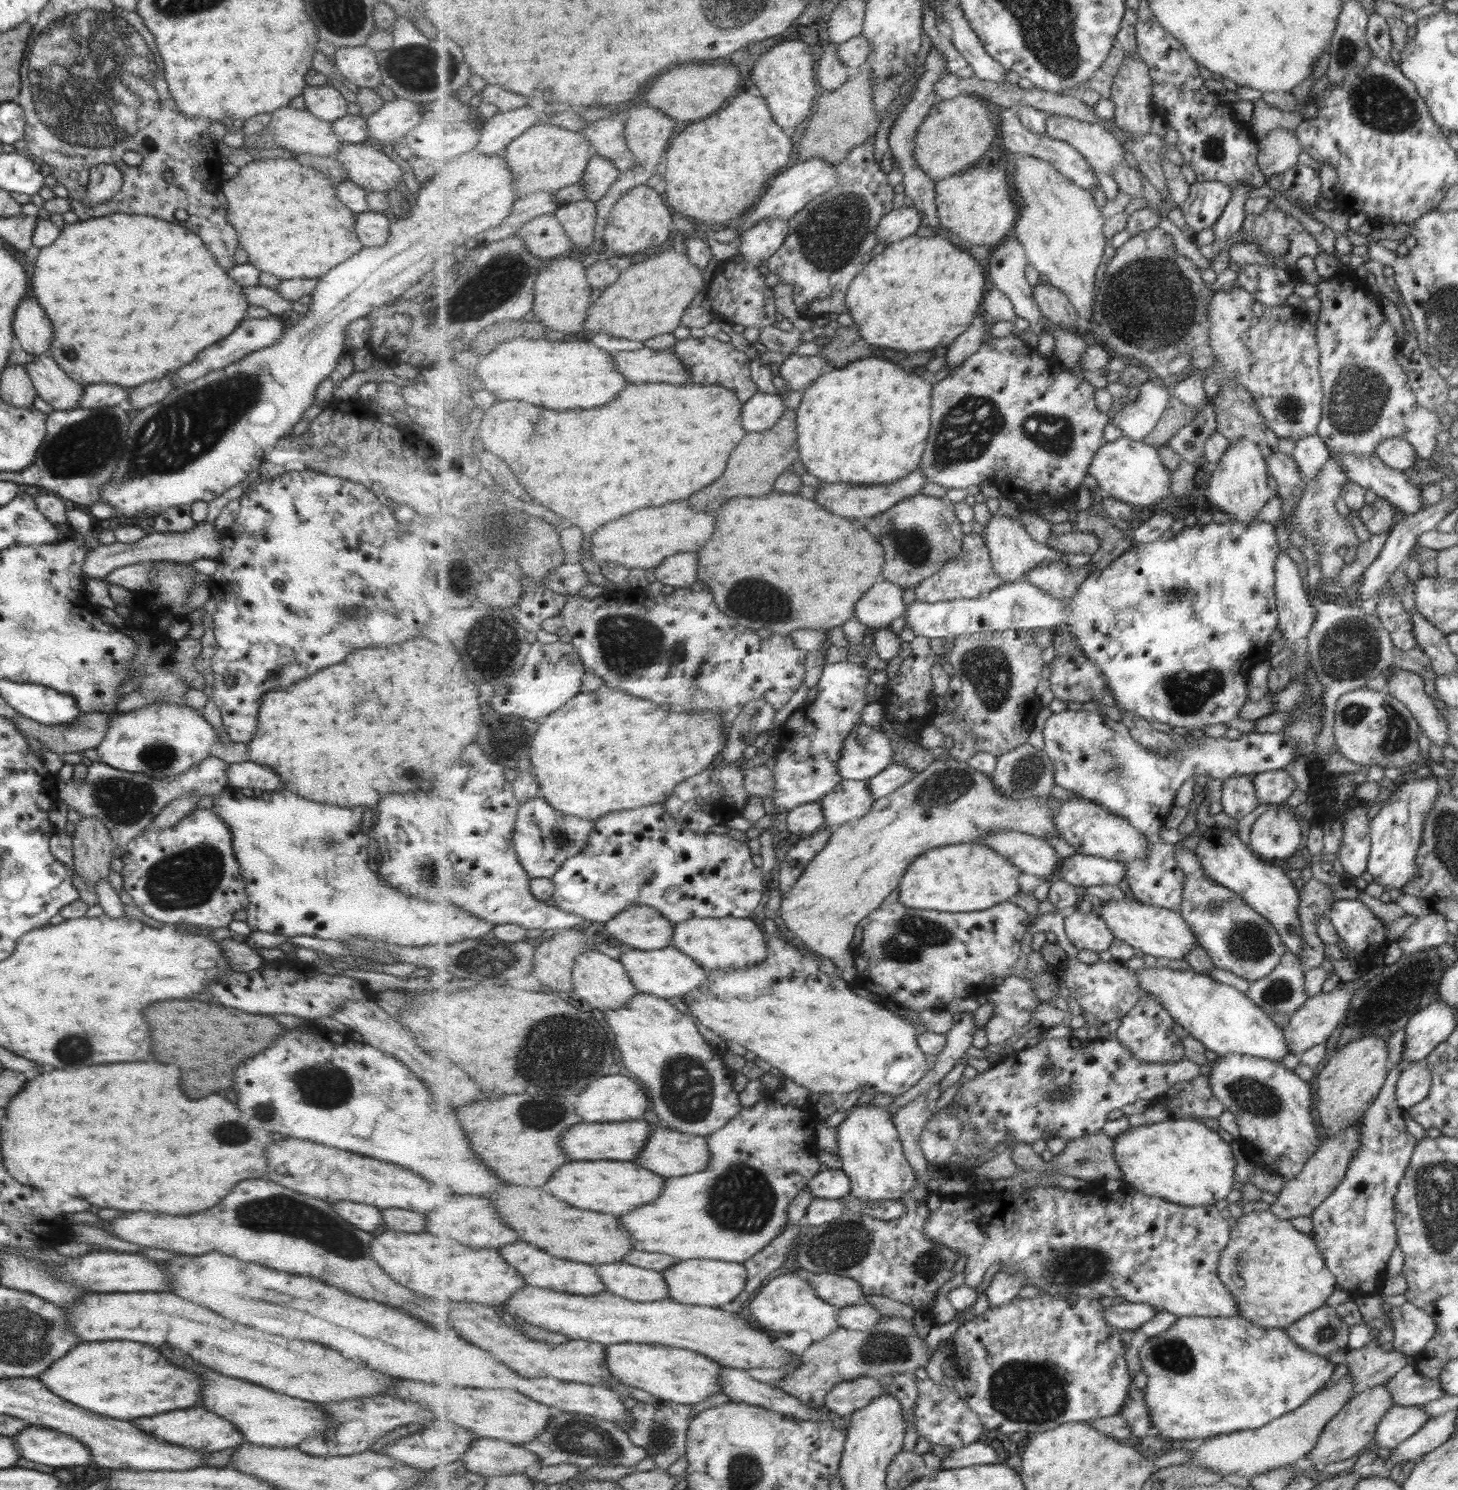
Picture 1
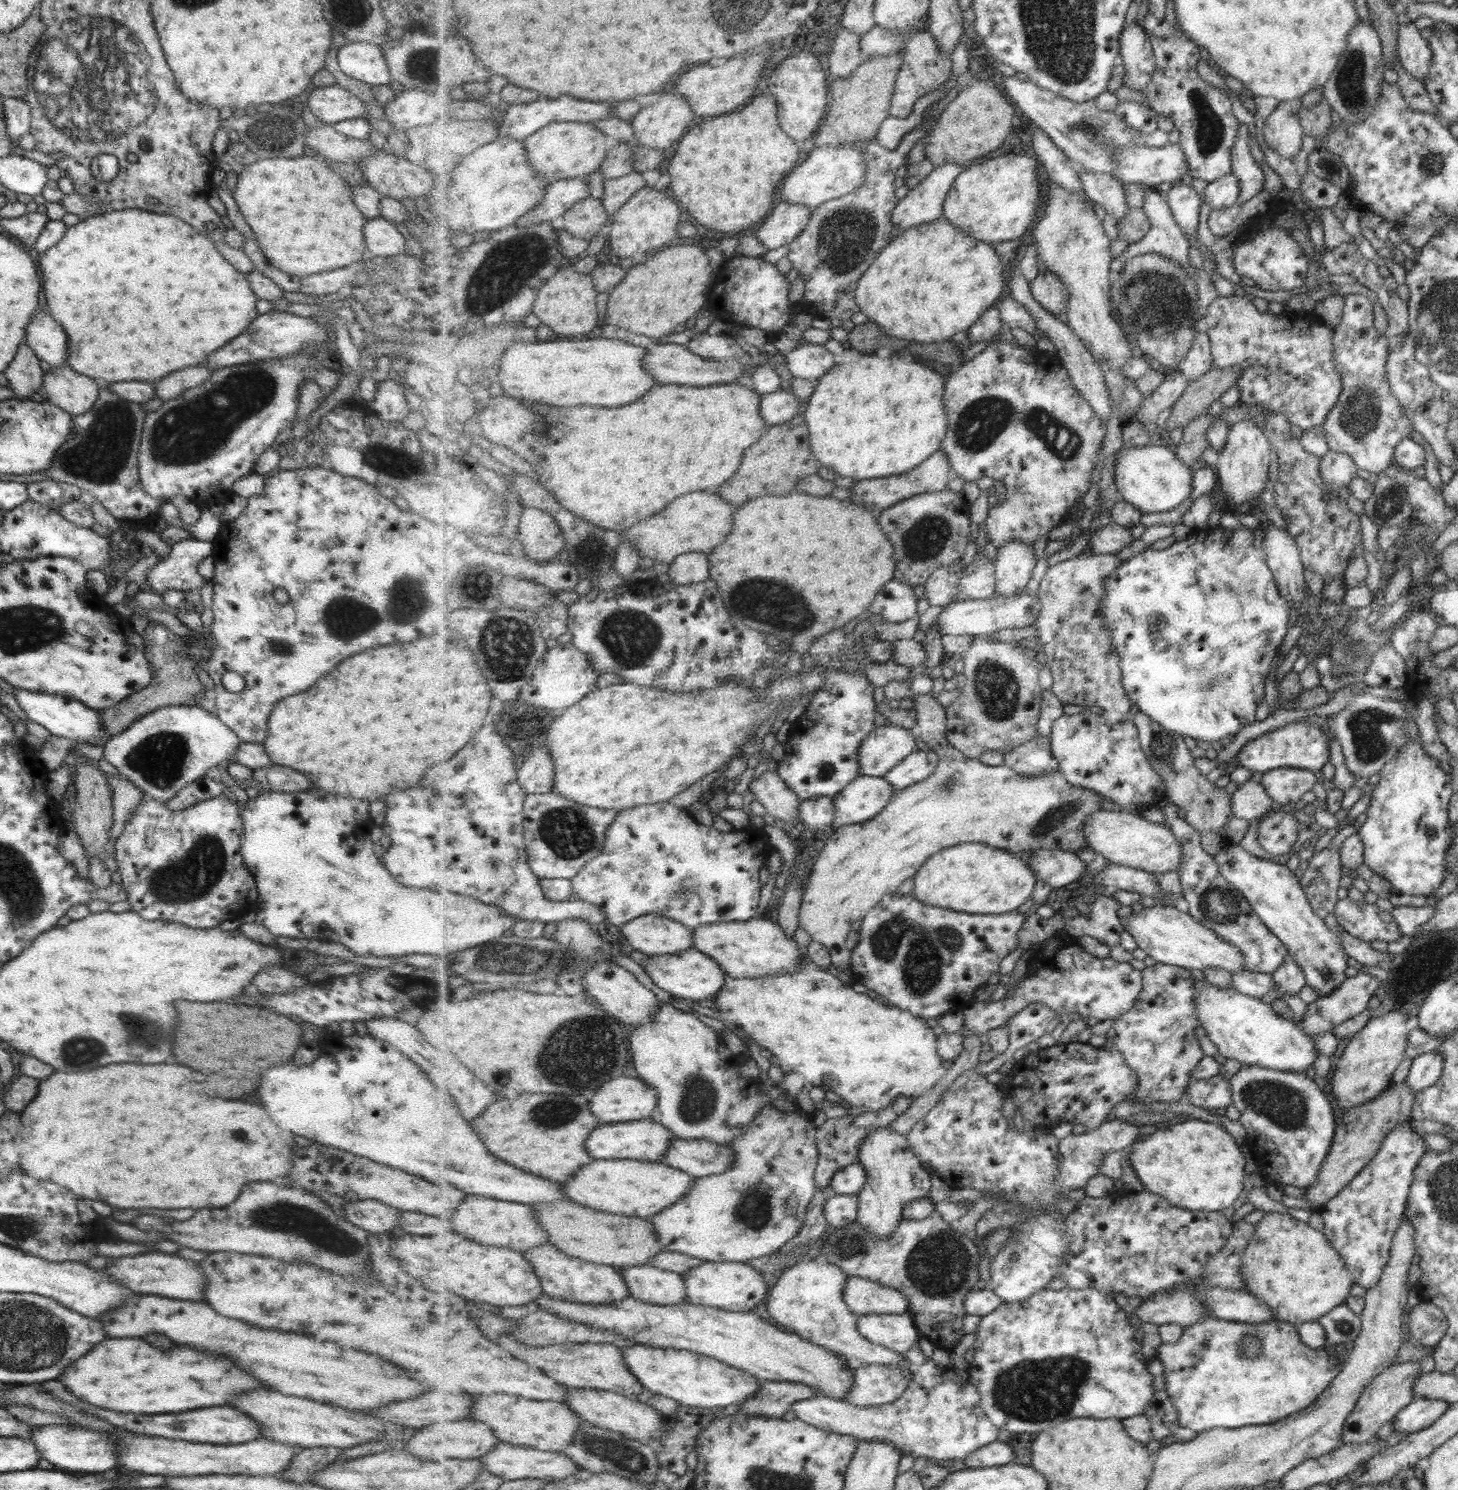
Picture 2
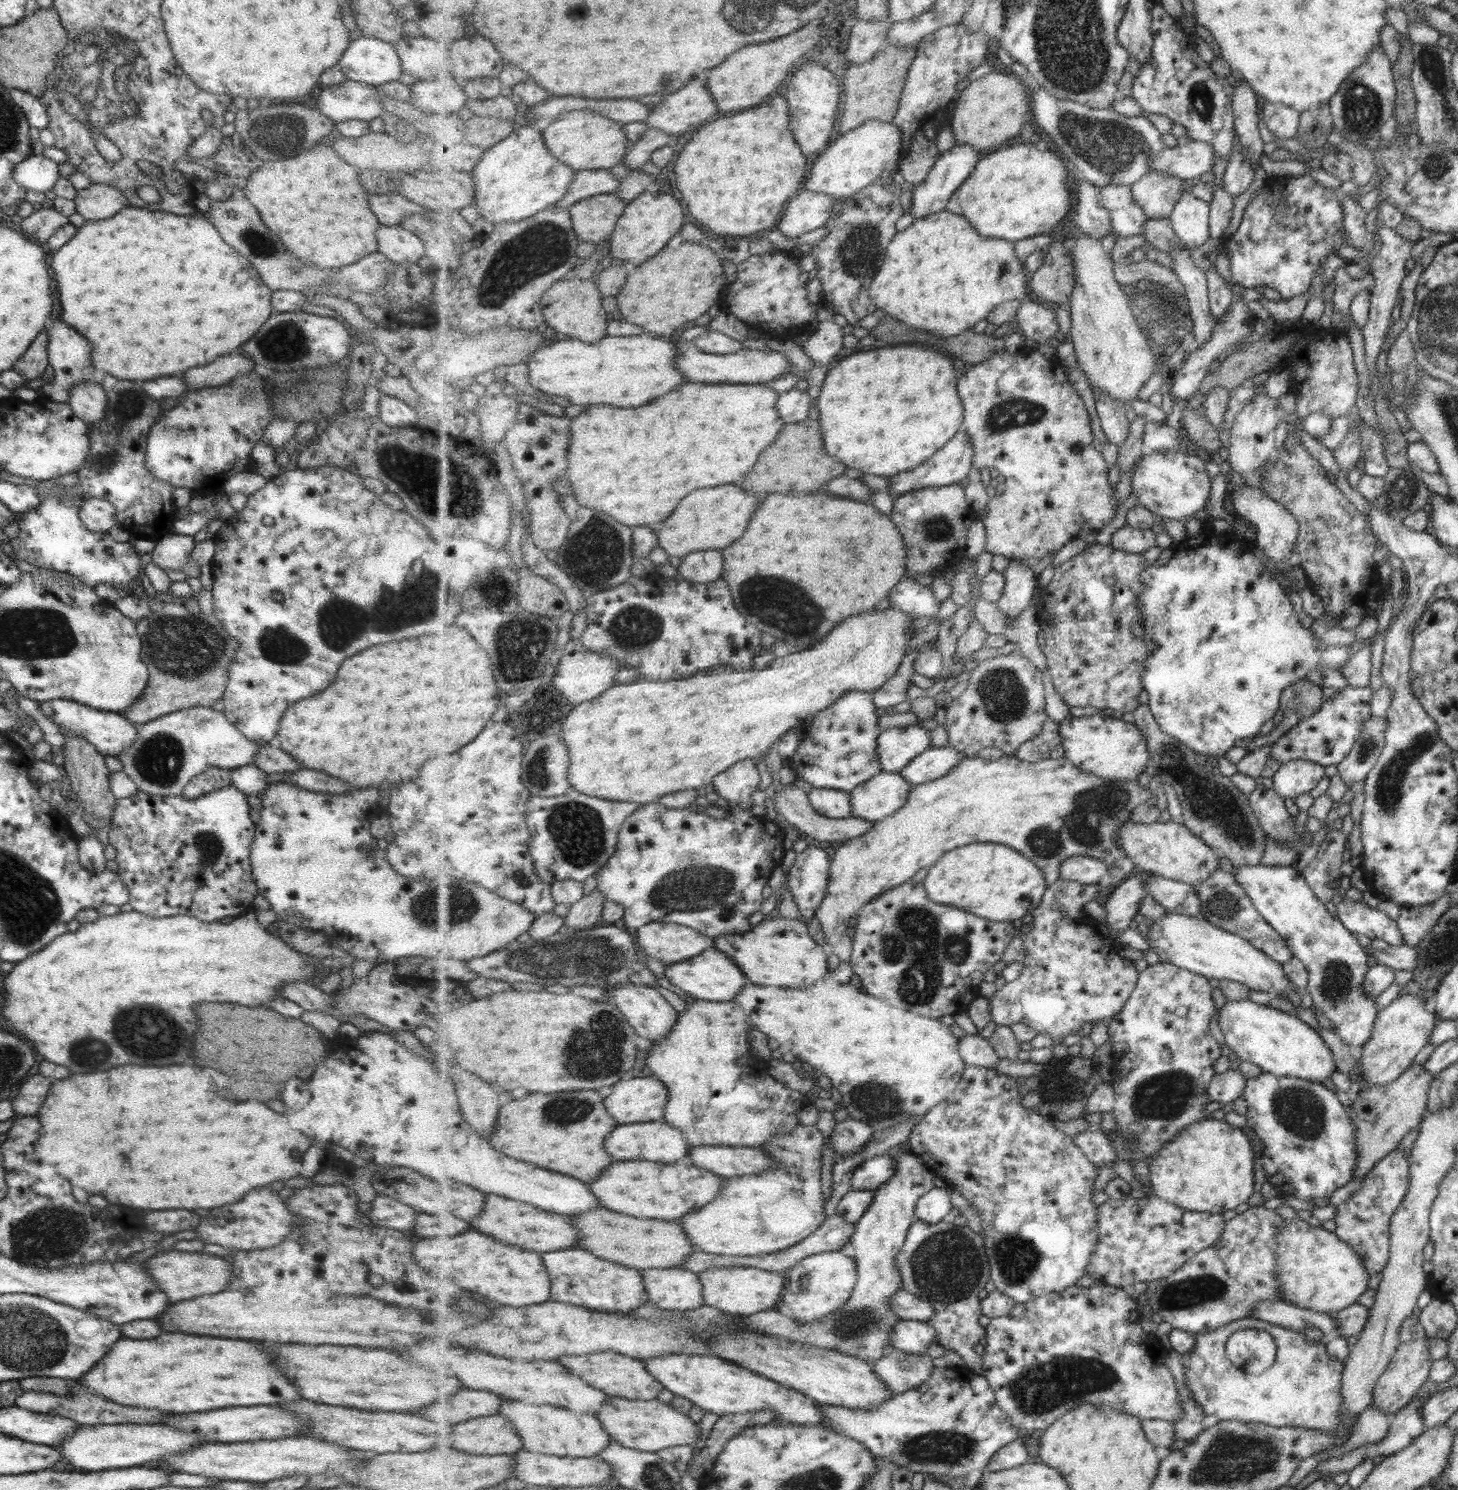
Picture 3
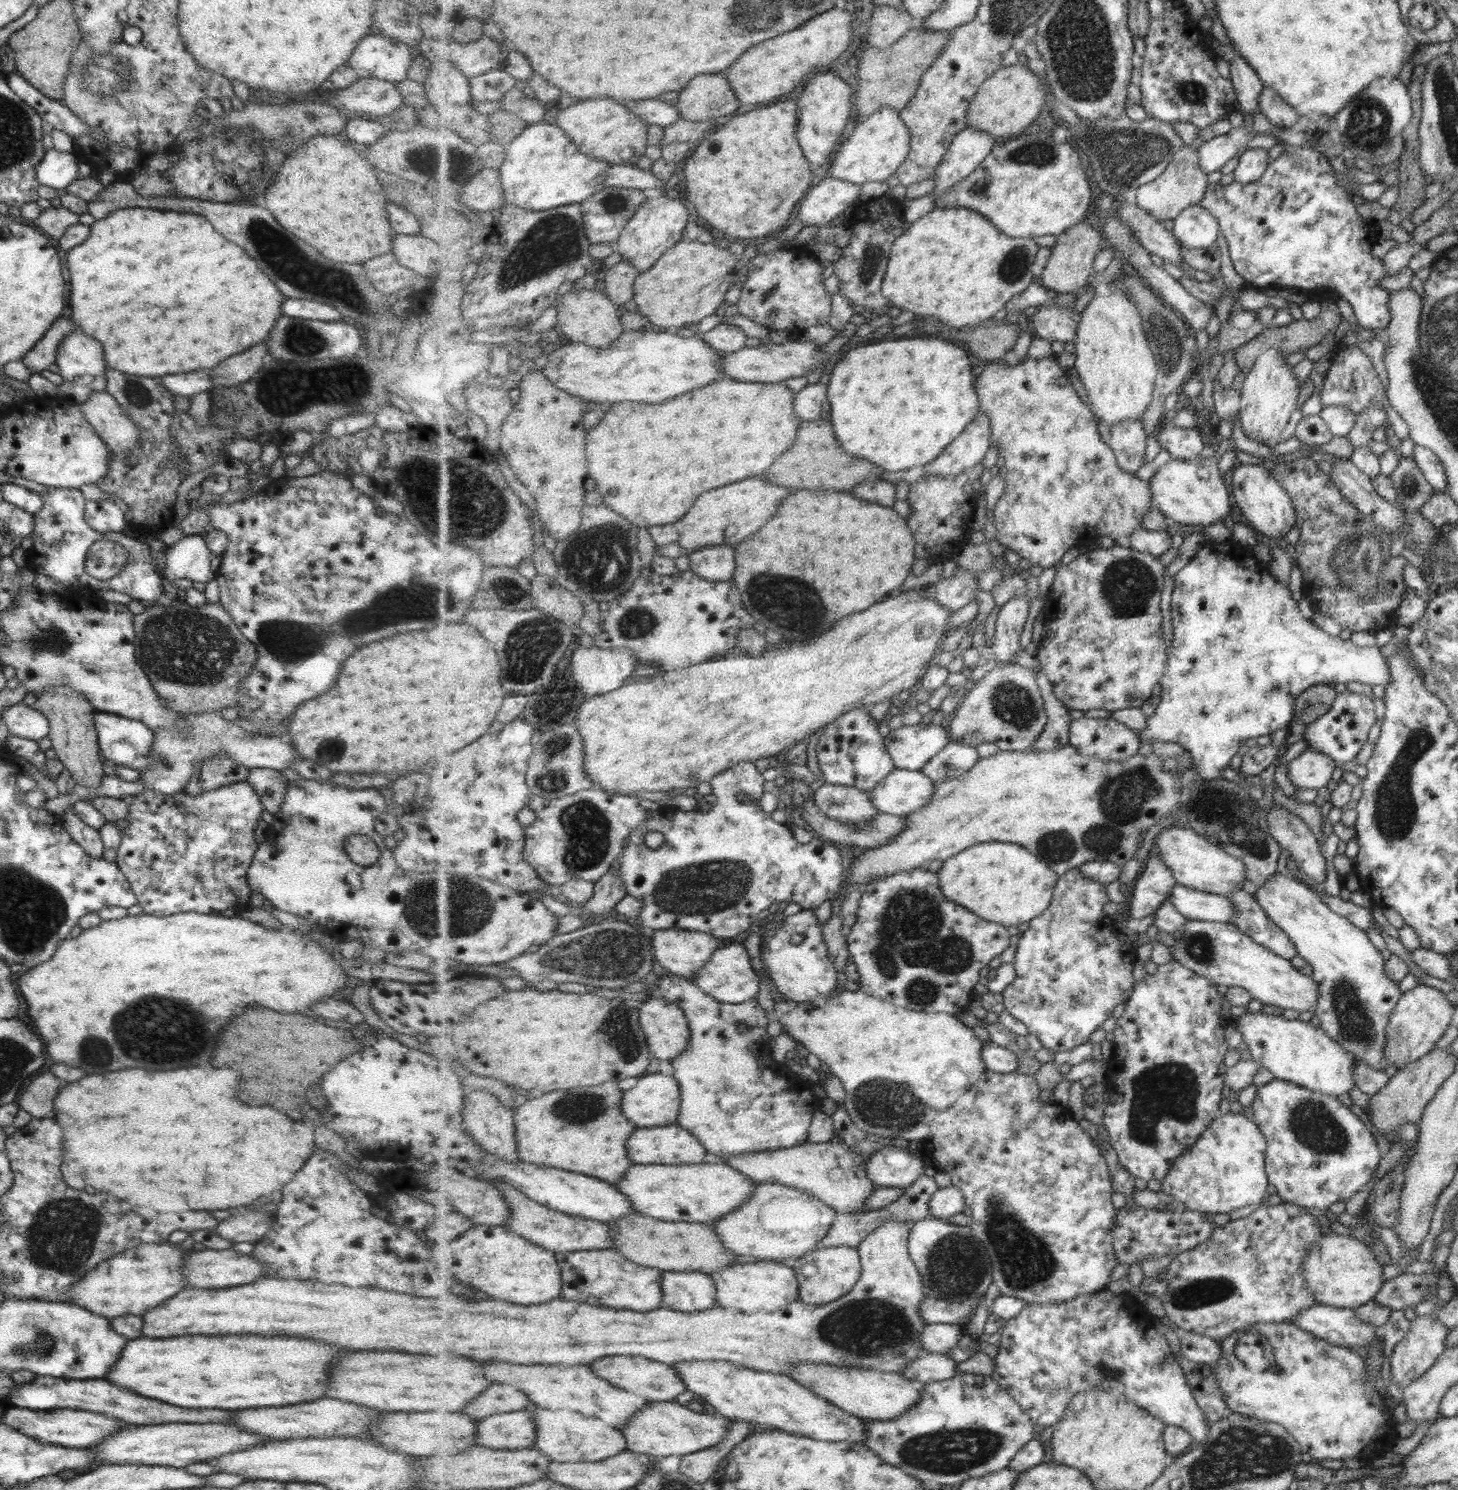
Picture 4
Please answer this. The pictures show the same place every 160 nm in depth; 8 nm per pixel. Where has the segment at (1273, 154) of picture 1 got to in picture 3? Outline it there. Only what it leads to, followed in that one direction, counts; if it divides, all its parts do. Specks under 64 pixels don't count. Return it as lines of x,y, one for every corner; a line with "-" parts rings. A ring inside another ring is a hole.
1265,100
1261,107
1261,120
1267,130
1278,139
1293,138
1298,127
1299,112
1292,107

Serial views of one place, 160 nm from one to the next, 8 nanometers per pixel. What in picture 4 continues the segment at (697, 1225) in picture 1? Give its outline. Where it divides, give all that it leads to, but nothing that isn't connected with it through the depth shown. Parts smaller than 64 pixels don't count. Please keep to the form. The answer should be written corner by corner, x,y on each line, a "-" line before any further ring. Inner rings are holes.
761,1183
756,1186
756,1192
749,1197
744,1205
732,1213
726,1214
720,1220
712,1222
720,1239
735,1254
757,1257
761,1261
785,1262
790,1258
798,1259
808,1250
815,1249
818,1242
827,1236
837,1218
838,1212
826,1205
818,1196
810,1192
799,1190
794,1186
785,1186
781,1183

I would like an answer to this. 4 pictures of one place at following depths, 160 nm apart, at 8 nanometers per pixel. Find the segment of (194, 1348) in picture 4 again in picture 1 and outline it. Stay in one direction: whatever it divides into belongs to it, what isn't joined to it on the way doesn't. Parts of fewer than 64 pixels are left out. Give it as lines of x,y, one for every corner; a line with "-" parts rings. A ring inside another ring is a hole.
125,1340
79,1344
71,1348
63,1358
57,1358
37,1378
55,1396
89,1412
115,1420
133,1420
141,1416
189,1408
199,1398
197,1376
181,1368
177,1370
149,1346

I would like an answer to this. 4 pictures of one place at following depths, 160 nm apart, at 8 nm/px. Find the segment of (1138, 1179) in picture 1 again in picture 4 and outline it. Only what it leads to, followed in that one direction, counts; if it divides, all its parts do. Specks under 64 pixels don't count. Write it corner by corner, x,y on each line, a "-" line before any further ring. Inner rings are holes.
1230,1112
1202,1134
1195,1145
1176,1160
1171,1172
1161,1184
1161,1192
1181,1201
1187,1209
1204,1213
1229,1214
1230,1210
1258,1204
1265,1196
1268,1177
1263,1172
1263,1150
1267,1141
1255,1121

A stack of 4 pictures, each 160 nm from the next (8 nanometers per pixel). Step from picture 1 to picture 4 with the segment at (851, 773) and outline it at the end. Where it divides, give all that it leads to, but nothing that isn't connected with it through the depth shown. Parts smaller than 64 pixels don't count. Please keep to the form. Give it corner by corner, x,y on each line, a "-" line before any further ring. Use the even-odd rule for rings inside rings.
907,725
895,730
890,729
888,735
884,738
888,747
889,754
892,755
897,769
922,770
925,765
931,762
932,758
937,756
951,742
951,736
948,733
948,725

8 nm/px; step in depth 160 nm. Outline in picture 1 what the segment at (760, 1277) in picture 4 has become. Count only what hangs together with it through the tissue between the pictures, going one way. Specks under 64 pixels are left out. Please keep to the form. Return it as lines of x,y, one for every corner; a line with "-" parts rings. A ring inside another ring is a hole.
689,1259
679,1261
662,1273
667,1278
671,1290
670,1300
699,1306
720,1307
727,1302
733,1302
741,1296
748,1284
747,1267
738,1262

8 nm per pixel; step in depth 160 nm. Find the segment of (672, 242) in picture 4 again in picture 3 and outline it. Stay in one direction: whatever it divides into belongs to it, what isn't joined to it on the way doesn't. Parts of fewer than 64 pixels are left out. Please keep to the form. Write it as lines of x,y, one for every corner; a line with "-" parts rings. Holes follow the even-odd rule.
773,93
763,101
760,105
745,109
734,115
720,115
714,120
709,120
706,124
695,129
683,144
679,147
678,158
674,166
674,172
676,173
677,180
679,180
679,190
683,192
683,200
687,202
689,206
689,212
701,220
705,226
709,226
713,232
717,232
718,235
733,235
738,237
749,236
749,234
757,234
761,230
767,230
767,228
776,227
777,222
783,216
787,206
785,206
785,200
789,202
793,197
796,197
801,191
805,190
804,184
807,181
809,174
809,162
810,158
804,153
800,147
800,143
795,140
796,135
793,136
791,132
791,110
789,110
788,99
-
645,191
633,199
625,209
624,216
617,221
610,241
610,257
618,258
630,266
638,266
655,257
669,240
680,232
685,222
683,202
675,200
671,194

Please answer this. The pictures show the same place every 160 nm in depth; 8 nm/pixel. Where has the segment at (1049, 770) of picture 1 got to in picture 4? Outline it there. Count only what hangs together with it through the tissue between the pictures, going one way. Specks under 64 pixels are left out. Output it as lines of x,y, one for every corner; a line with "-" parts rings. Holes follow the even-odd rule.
1039,665
1040,670
1035,672
1037,675
1037,682
1040,686
1041,692
1044,697
1046,704
1046,710
1048,713
1048,724
1045,727
1043,733
1039,738
1038,747
1031,750
1041,750
1041,751
1051,751
1057,750
1062,746
1067,746
1070,744
1070,726
1073,722
1071,714
1069,714
1070,708
1062,701
1059,700
1059,697
1054,693
1053,683
1049,680
1049,677
1042,671
1042,667

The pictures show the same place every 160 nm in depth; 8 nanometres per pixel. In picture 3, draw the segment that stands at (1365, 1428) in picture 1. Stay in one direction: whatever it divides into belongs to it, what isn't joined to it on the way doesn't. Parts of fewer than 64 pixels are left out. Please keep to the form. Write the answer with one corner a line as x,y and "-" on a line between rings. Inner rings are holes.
1423,1336
1423,1338
1415,1341
1397,1344
1389,1365
1385,1367
1383,1373
1377,1378
1375,1386
1373,1386
1371,1406
1376,1406
1386,1414
1393,1415
1412,1400
1411,1397
1427,1381
1428,1370
1433,1362
1433,1359
1429,1356
1429,1351
1427,1351
1427,1342
1431,1342
1431,1339

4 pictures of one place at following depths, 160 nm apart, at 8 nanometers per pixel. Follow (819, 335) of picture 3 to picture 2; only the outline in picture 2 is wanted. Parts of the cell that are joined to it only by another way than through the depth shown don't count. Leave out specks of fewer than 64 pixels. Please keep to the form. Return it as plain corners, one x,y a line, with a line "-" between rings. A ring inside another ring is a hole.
807,342
786,355
787,365
793,377
819,380
842,359
835,356
823,344

